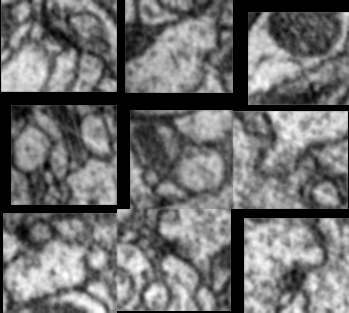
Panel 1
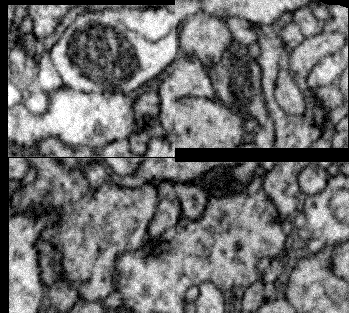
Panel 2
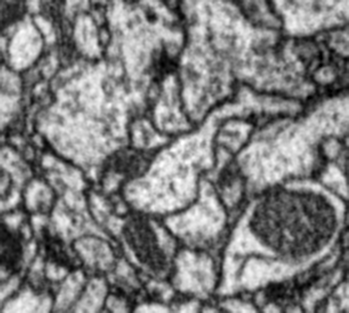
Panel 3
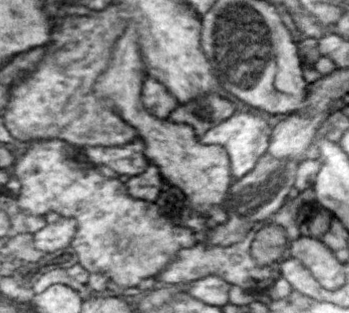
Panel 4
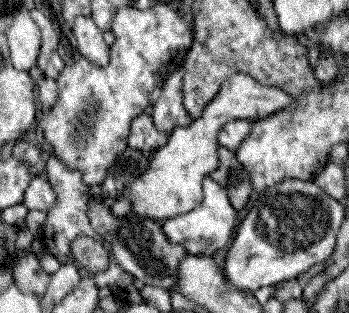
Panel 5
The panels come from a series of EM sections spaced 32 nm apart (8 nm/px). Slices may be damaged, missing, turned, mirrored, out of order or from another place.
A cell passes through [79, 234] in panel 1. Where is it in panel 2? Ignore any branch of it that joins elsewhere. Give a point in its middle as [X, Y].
[51, 146]

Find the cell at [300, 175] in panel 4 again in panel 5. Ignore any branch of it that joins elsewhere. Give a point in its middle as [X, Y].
[156, 297]

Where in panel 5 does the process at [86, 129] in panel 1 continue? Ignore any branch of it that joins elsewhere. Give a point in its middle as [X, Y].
[88, 34]

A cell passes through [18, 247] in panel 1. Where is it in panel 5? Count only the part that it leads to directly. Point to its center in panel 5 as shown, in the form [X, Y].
[235, 131]

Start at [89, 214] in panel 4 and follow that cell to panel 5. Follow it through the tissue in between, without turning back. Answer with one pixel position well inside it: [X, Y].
[90, 129]

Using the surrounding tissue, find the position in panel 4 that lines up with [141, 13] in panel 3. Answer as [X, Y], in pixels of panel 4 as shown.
[32, 179]

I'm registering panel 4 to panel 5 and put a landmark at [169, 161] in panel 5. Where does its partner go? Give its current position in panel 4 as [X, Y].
[176, 167]

